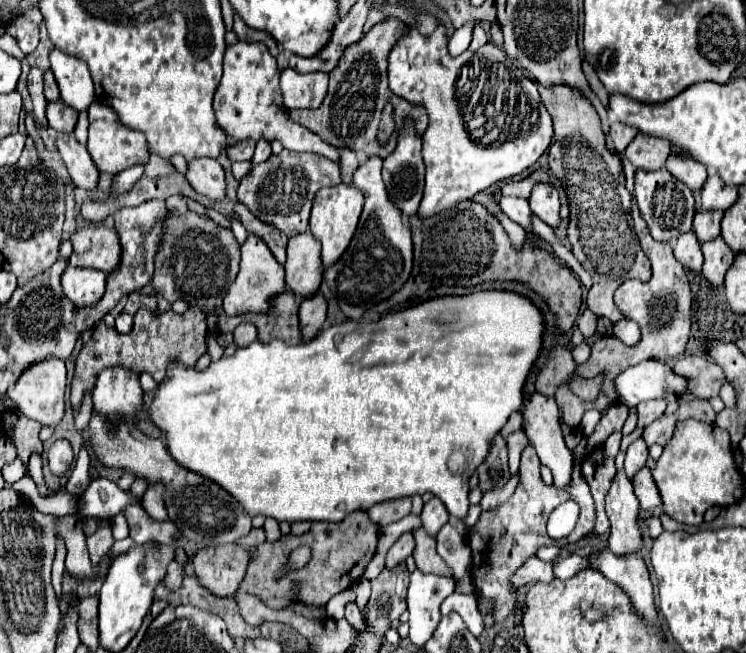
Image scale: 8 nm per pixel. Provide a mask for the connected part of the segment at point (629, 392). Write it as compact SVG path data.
M646 360L630 366L616 378L618 394L626 406L636 406L652 398L666 398L666 394L684 394L688 384L688 378L682 378L668 364L658 360Z

